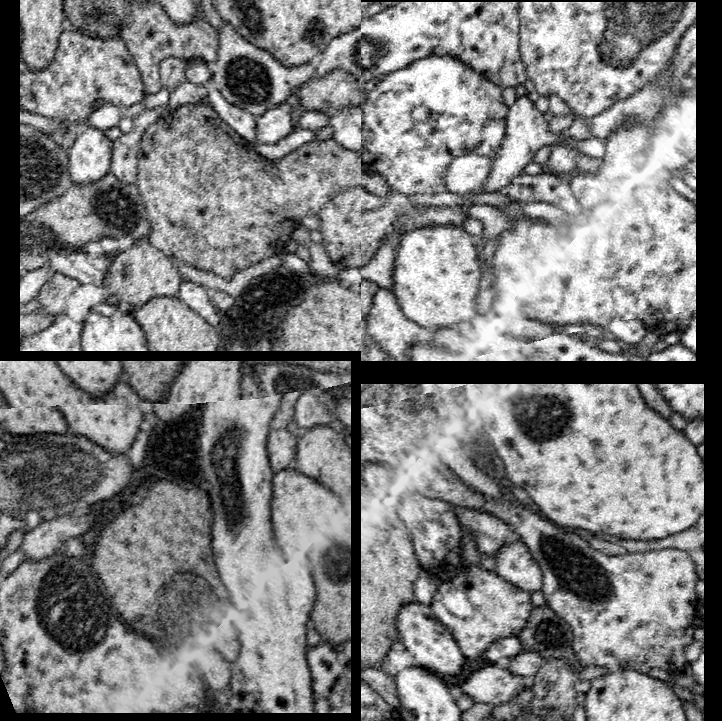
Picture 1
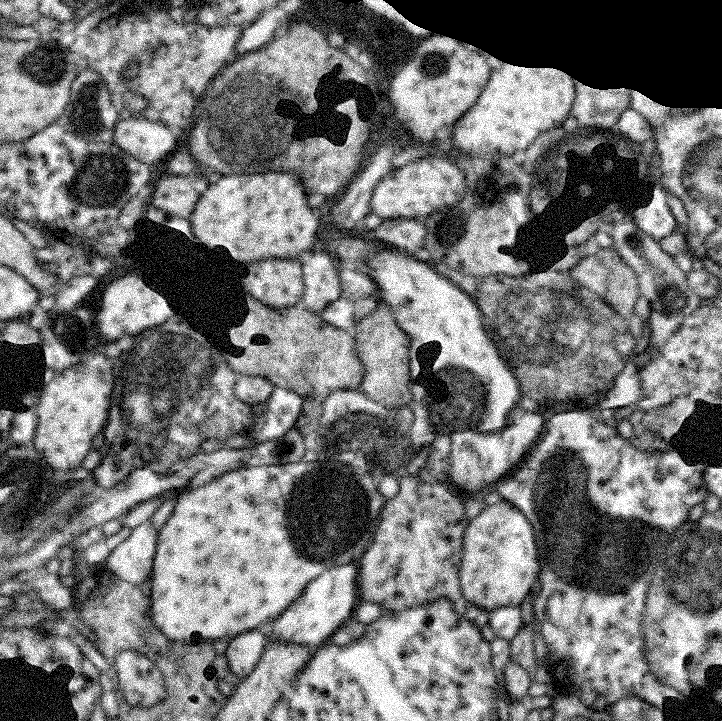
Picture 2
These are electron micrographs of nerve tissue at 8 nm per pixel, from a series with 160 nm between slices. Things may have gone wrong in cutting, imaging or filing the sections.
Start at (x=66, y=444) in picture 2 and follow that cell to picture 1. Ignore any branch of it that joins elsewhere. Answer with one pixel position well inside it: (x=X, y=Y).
(x=477, y=608)

